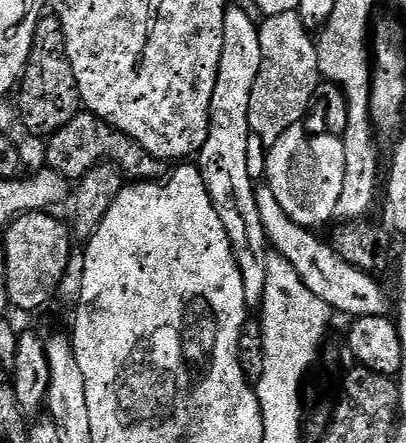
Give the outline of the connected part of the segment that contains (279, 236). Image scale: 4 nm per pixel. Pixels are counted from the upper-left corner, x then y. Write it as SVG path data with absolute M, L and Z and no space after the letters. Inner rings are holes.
M267 185L256 187L255 203L258 205L263 231L268 237L271 248L294 265L295 271L302 277L306 287L316 297L326 301L333 312L344 313L352 319L389 314L390 303L381 285L376 281L378 279L373 274L348 264L333 251L329 242L316 237L317 234L313 230L297 225L285 214L282 205L275 200L273 190Z

